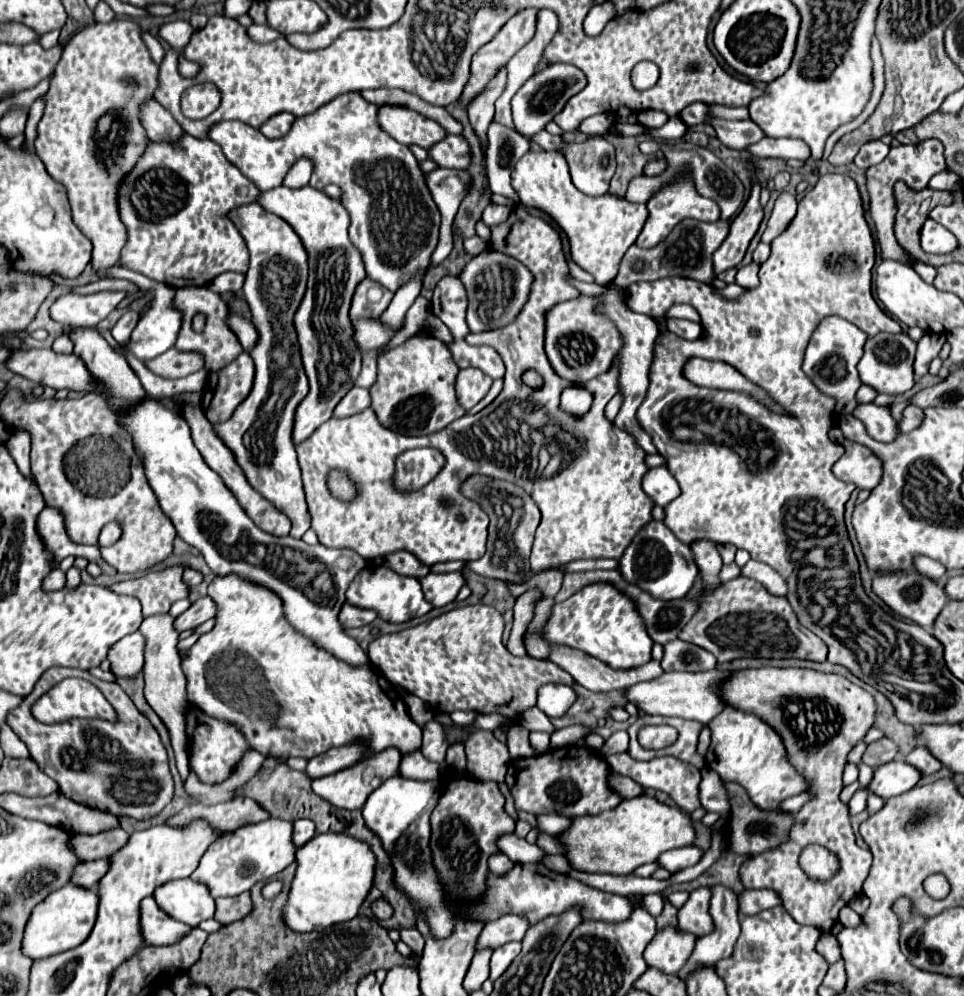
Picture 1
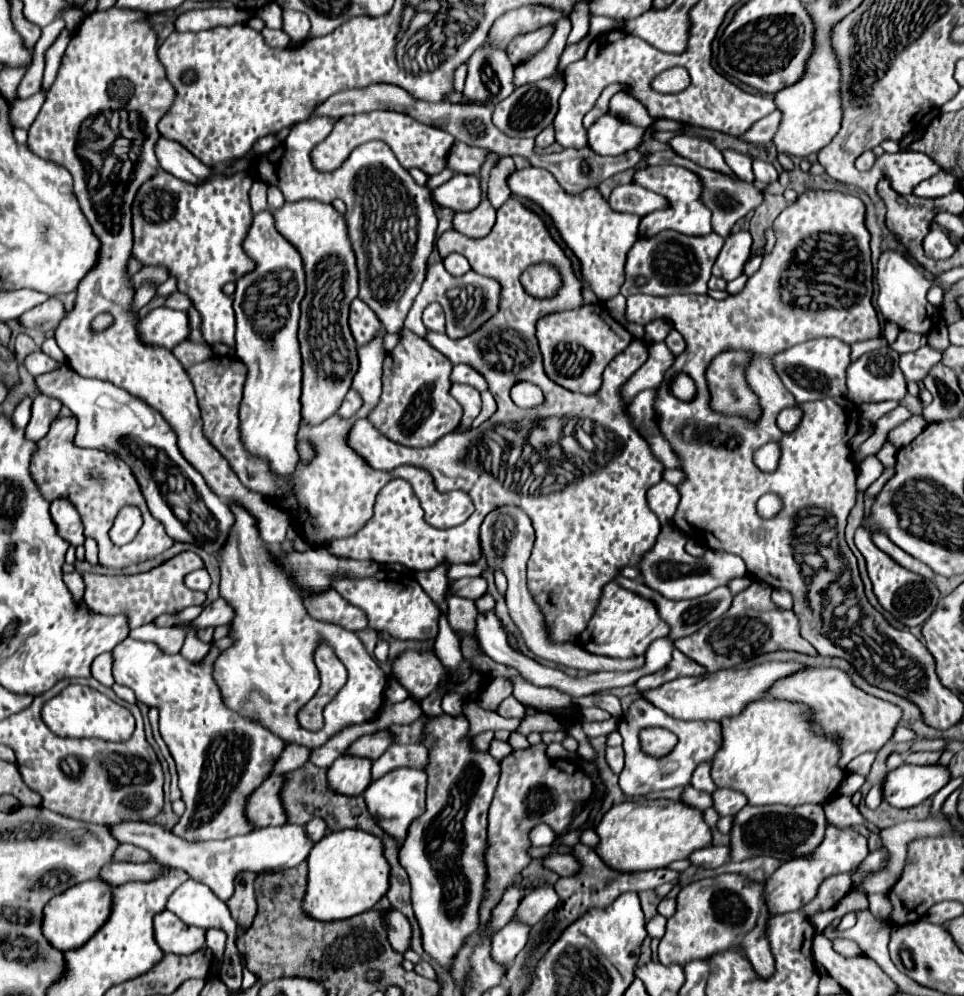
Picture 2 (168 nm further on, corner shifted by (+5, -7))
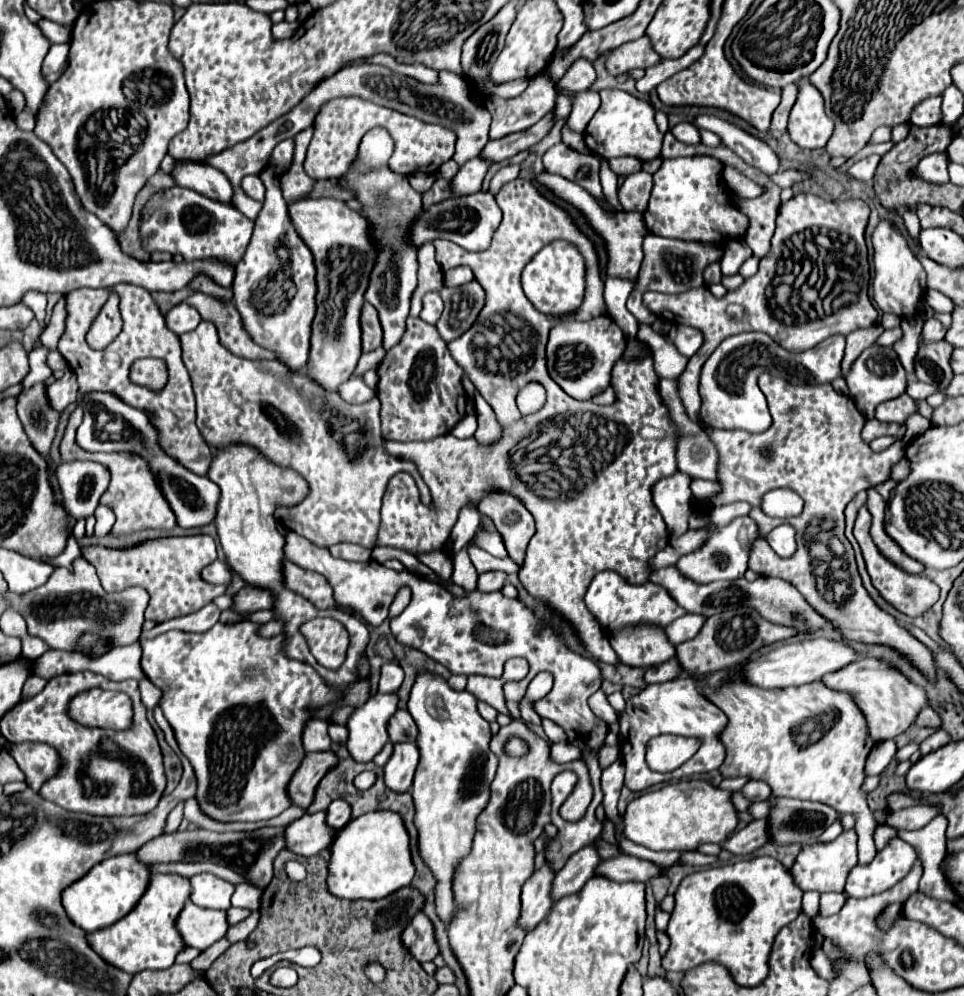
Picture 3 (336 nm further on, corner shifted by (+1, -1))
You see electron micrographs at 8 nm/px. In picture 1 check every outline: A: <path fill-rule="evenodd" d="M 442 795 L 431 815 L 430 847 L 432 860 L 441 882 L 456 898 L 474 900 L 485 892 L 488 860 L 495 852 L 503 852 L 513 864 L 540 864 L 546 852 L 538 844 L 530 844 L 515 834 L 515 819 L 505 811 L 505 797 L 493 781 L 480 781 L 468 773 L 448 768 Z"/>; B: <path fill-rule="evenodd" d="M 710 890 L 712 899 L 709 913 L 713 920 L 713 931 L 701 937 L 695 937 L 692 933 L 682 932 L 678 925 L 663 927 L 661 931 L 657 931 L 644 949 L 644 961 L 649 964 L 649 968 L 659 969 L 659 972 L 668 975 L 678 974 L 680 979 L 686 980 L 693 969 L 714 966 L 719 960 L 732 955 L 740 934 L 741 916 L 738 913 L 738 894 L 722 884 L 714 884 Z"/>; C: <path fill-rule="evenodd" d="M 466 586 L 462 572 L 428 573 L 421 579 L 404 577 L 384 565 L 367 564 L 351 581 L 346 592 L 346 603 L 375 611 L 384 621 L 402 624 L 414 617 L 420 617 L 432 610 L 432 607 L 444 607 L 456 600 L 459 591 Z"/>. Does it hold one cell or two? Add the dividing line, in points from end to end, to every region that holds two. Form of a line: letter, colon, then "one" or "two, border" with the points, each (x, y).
A: two, border (514, 832), (504, 832), (496, 840), (499, 851)
B: two, border (698, 937), (691, 954), (678, 973)
C: two, border (418, 579), (424, 598), (432, 606)

